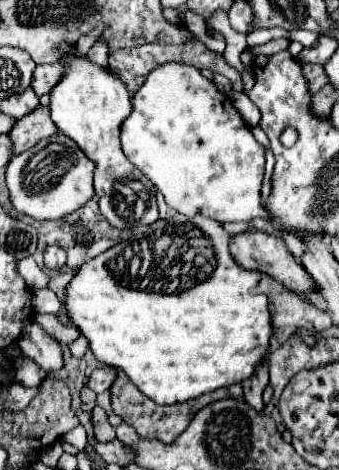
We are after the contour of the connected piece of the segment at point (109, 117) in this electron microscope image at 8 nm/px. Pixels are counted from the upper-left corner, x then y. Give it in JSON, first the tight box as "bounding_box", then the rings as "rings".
{"bounding_box":[50,43,158,229],"rings":[[[60,43],[58,51],[66,65],[62,79],[50,91],[50,115],[58,131],[76,141],[84,155],[96,163],[94,189],[96,195],[100,195],[100,213],[116,229],[154,223],[158,219],[156,189],[152,181],[126,159],[120,147],[120,125],[132,111],[132,95],[126,83],[108,67],[100,67],[86,55],[78,55],[72,43]]]}

